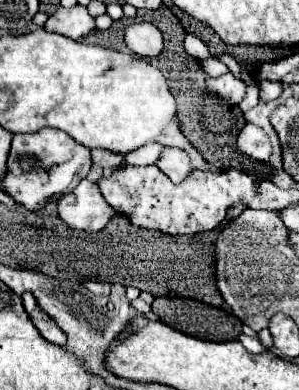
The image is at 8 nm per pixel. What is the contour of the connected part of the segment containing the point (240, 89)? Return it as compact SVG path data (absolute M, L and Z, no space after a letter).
M231 73L221 75L217 79L207 79L205 81L205 87L211 93L219 95L221 99L225 99L227 103L233 103L233 105L237 105L245 97L245 91L247 91L247 85L241 79L233 77Z

